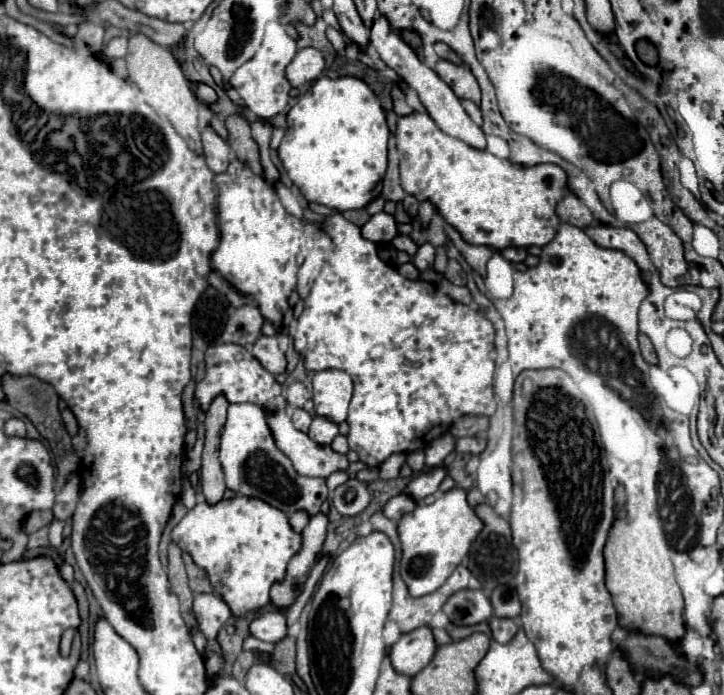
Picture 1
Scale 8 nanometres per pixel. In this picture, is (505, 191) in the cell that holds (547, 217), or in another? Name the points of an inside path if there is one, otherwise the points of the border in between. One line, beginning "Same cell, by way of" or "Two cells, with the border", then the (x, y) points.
Same cell, by way of (541, 204), (526, 204)

